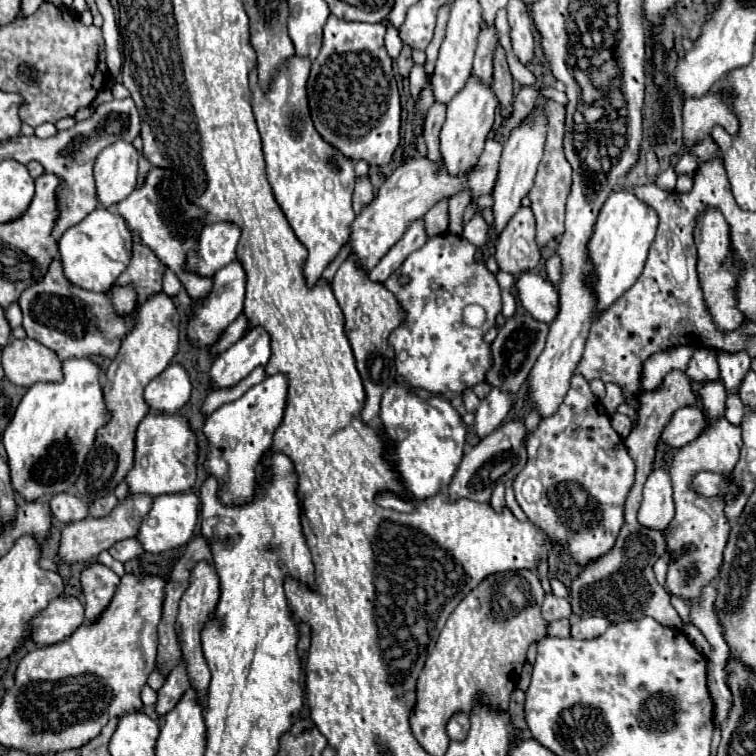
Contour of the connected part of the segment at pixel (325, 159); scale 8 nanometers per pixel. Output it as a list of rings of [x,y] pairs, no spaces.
[[[293,55],[285,65],[281,65],[269,93],[261,91],[255,69],[249,75],[249,85],[253,95],[253,113],[263,139],[267,179],[293,233],[309,253],[303,263],[303,275],[307,285],[313,287],[317,285],[323,269],[335,259],[349,239],[349,227],[355,221],[355,213],[351,209],[355,163],[325,143],[313,129],[305,93],[309,67],[309,59]]]

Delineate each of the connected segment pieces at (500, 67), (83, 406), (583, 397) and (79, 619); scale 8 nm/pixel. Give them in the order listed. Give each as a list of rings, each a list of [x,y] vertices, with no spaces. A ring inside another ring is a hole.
[[[497,43],[497,53],[493,55],[493,91],[501,103],[501,115],[507,117],[513,103],[513,77],[501,43]]]
[[[67,359],[63,363],[63,375],[65,379],[61,383],[31,385],[3,433],[3,445],[7,449],[7,461],[11,469],[11,485],[15,493],[25,501],[53,497],[57,493],[69,491],[83,469],[85,455],[95,441],[95,431],[107,423],[107,409],[97,377],[99,367],[89,359]]]
[[[581,375],[571,377],[571,387],[557,413],[543,419],[529,437],[527,455],[527,465],[515,477],[513,489],[529,521],[545,529],[551,541],[569,541],[569,557],[581,567],[609,553],[623,525],[623,503],[633,485],[635,465],[611,427],[605,407]],[[529,477],[539,479],[545,487],[545,495],[537,503],[527,503],[521,493]]]
[[[61,595],[33,619],[31,641],[53,645],[65,641],[83,623],[83,603],[75,595]]]

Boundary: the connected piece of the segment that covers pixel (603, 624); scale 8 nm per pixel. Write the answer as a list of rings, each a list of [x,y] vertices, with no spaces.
[[[589,617],[589,619],[581,619],[581,621],[573,623],[571,635],[575,639],[595,639],[601,633],[605,633],[607,627],[609,627],[609,619],[605,619],[605,617]]]

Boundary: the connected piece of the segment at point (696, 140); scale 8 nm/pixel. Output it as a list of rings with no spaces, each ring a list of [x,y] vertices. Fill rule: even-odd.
[[[709,91],[705,97],[689,97],[683,105],[683,141],[685,151],[693,153],[699,163],[723,159],[719,145],[711,137],[713,125],[721,125],[727,133],[737,133],[737,117],[721,101],[721,91]]]

